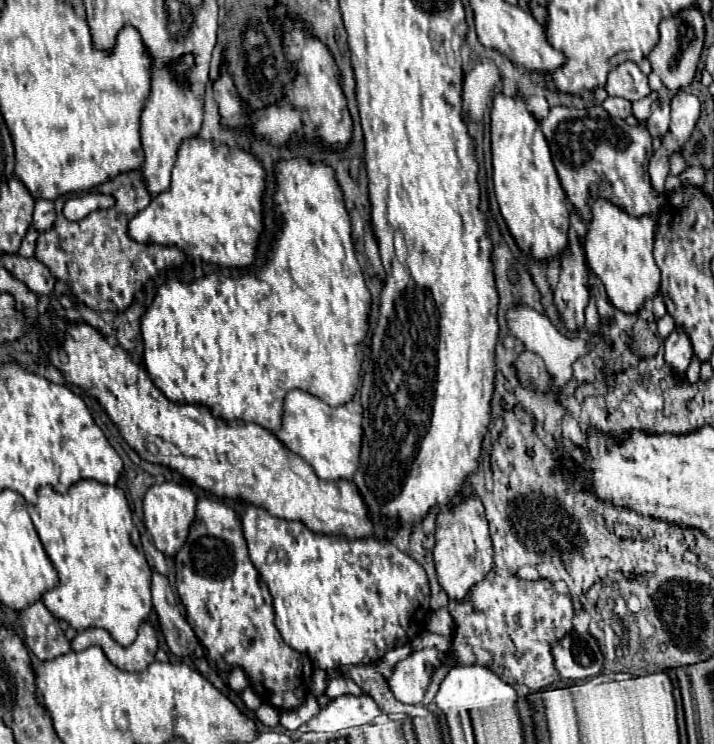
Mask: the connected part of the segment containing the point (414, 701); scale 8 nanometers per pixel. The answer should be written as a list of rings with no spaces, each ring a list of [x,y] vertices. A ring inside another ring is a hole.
[[[425,648],[412,651],[410,657],[398,661],[388,679],[388,687],[394,697],[406,705],[420,705],[432,673],[444,657],[446,653],[440,653],[436,648]]]

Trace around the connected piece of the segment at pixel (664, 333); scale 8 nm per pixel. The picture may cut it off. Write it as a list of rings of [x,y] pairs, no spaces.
[[[668,313],[658,321],[658,335],[660,335],[662,339],[666,339],[674,329],[675,321]]]

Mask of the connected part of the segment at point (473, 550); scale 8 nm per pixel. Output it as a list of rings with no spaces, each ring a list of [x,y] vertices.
[[[476,497],[466,499],[452,511],[438,515],[434,563],[436,563],[438,583],[442,591],[448,595],[448,599],[466,599],[470,587],[480,583],[492,569],[492,557],[494,549],[488,531],[488,521],[484,517],[482,503]]]

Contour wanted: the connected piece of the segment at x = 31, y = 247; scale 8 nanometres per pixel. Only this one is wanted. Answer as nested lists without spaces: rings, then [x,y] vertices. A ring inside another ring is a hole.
[[[30,229],[30,231],[26,233],[26,237],[24,237],[24,241],[22,241],[22,247],[20,247],[18,255],[22,255],[22,257],[34,257],[34,251],[36,251],[36,237],[38,237],[36,229]]]

